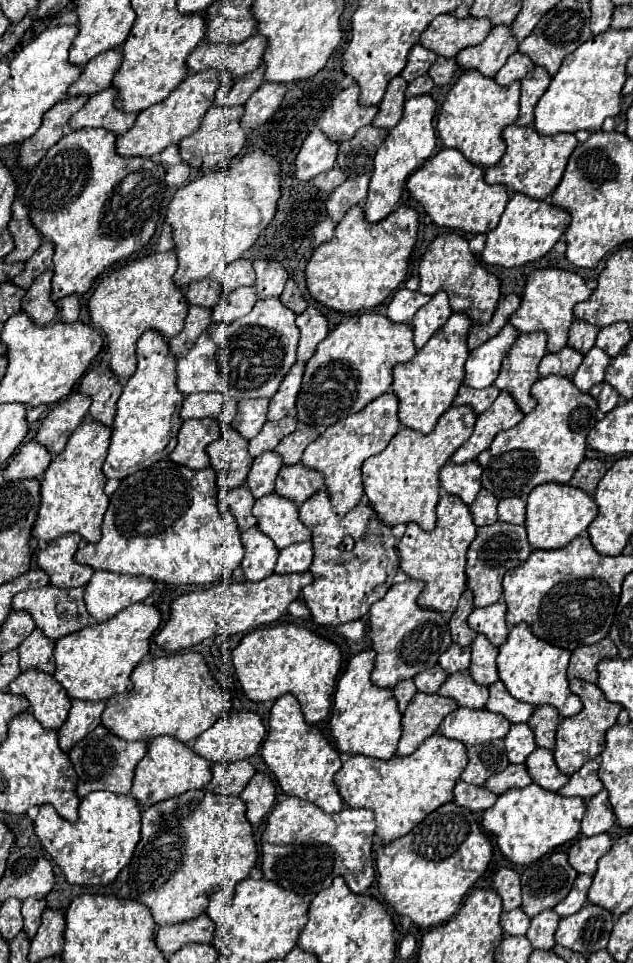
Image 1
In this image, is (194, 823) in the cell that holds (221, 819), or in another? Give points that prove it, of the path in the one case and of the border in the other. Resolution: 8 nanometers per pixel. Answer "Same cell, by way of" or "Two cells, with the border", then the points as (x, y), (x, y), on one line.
Same cell, by way of (219, 821), (207, 820)

